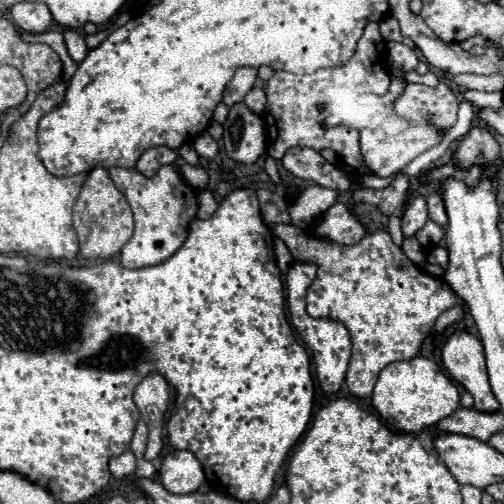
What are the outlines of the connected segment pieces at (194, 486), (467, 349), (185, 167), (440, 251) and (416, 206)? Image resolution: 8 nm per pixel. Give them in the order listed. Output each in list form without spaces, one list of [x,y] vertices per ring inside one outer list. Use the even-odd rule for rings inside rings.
[[[177,450],[163,458],[159,480],[169,492],[191,494],[205,484],[205,472],[191,450]]]
[[[453,332],[441,348],[441,360],[447,372],[473,396],[475,410],[495,412],[499,402],[495,400],[483,358],[481,340],[469,332]]]
[[[183,158],[177,160],[177,166],[179,166],[183,178],[187,180],[187,184],[191,184],[193,188],[203,190],[203,188],[207,186],[207,172],[205,172],[203,168],[199,168],[199,166],[189,166],[189,164],[185,164]]]
[[[433,246],[431,250],[429,250],[429,254],[427,254],[427,262],[435,262],[435,264],[439,264],[443,270],[447,268],[447,262],[449,262],[449,252],[447,252],[447,248],[443,248],[443,246]]]
[[[415,196],[413,200],[409,200],[407,210],[401,216],[403,222],[403,236],[413,236],[419,228],[425,226],[427,222],[427,204],[423,196]]]

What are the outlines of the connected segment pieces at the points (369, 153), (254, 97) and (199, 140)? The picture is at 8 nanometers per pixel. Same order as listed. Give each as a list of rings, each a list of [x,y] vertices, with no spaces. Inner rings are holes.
[[[443,82],[437,88],[429,88],[425,84],[407,84],[405,92],[395,102],[397,118],[401,118],[403,128],[399,128],[399,132],[391,132],[391,134],[381,132],[381,128],[363,130],[361,144],[365,148],[361,148],[361,150],[363,150],[365,164],[369,166],[369,170],[373,170],[377,176],[391,176],[391,174],[399,172],[403,166],[407,166],[421,152],[439,144],[441,138],[445,136],[445,132],[457,120],[457,106],[459,106],[459,98]]]
[[[253,88],[245,96],[243,104],[247,104],[247,108],[251,108],[251,112],[255,112],[255,114],[263,114],[263,110],[265,110],[265,92],[261,88]]]
[[[203,132],[201,136],[197,136],[195,142],[193,142],[193,146],[195,146],[195,150],[197,150],[197,154],[201,158],[209,160],[209,158],[213,158],[217,154],[217,142],[207,132]]]

